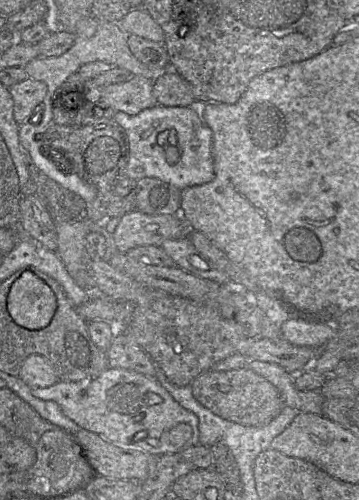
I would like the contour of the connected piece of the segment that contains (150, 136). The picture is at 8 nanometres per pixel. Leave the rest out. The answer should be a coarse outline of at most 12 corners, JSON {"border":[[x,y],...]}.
{"border":[[156,105],[114,120],[127,175],[180,190],[215,178],[202,106]]}

